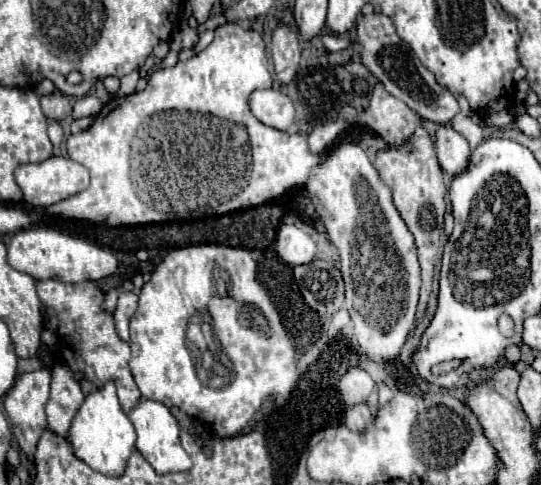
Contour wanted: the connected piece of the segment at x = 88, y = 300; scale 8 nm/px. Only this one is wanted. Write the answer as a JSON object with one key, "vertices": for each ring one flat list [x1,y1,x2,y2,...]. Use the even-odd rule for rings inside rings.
{"vertices":[[48,279,48,281,38,281,36,289,40,301,47,308,41,333,43,344,52,347,54,353,72,367,76,379,84,375,96,387,102,387,108,379,112,379,118,389,120,405,128,413,136,405,136,399,140,399,140,391,128,367,130,345,116,335,112,315,102,311,104,295,98,289,98,285,94,281,62,283]]}

